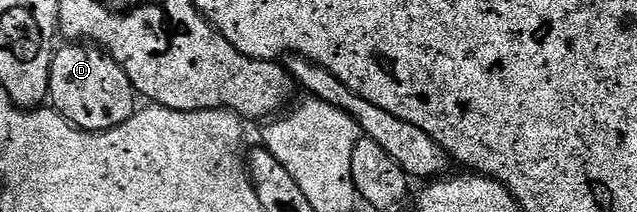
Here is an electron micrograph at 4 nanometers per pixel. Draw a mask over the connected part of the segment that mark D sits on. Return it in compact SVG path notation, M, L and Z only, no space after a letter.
M66 43L59 48L52 59L50 68L50 96L49 104L65 121L89 133L103 133L112 127L120 127L120 123L127 121L136 112L136 94L128 75L107 55L105 49L99 49L93 43Z

